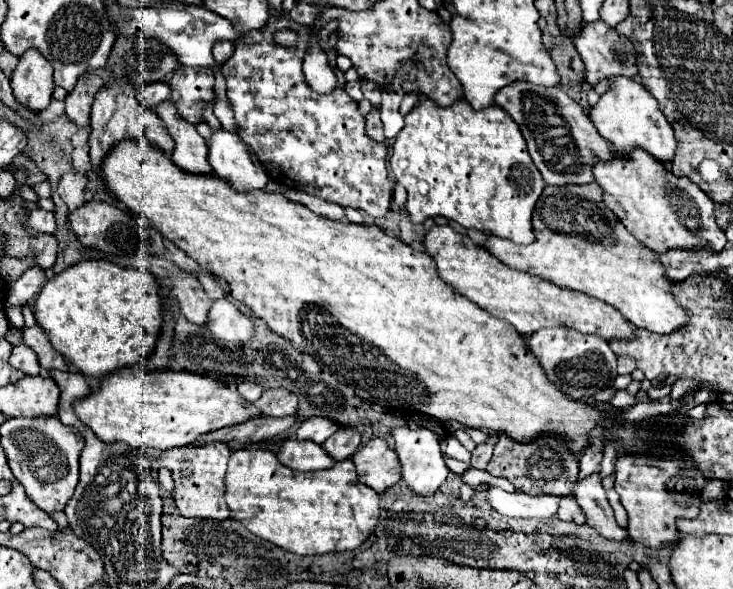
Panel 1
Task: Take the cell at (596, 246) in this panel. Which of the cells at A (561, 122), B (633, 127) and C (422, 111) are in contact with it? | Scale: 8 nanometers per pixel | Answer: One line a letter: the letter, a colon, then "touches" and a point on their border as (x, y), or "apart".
A: touches (569, 184)
B: apart
C: touches (531, 225)

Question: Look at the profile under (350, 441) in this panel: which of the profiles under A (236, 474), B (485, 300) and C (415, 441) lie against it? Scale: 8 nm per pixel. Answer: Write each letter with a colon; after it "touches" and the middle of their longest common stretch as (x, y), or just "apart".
A: touches (343, 460)
B: apart
C: apart

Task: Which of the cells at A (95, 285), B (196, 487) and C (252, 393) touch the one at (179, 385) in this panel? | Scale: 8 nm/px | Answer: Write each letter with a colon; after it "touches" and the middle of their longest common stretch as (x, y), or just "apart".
A: touches (120, 368)
B: touches (186, 444)
C: touches (241, 396)

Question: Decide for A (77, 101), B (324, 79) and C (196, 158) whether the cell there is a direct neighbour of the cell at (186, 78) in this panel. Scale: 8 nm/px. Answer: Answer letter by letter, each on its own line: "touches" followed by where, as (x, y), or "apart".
A: apart
B: apart
C: touches (179, 113)

